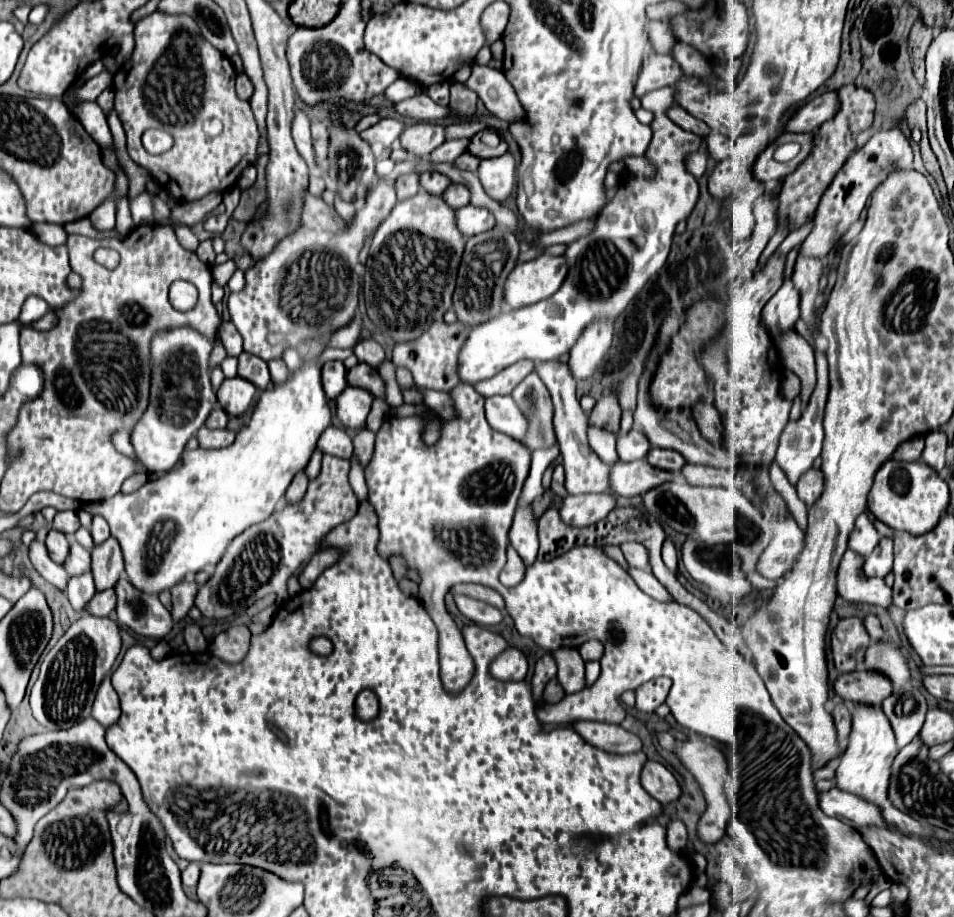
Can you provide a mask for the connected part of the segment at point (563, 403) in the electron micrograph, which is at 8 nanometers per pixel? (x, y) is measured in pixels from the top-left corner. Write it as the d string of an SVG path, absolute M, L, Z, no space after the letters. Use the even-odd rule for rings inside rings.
M549 360L547 364L535 366L535 372L545 382L547 390L551 392L553 406L555 406L555 434L563 456L565 466L565 488L569 494L591 494L591 492L607 492L609 490L609 466L599 460L599 456L591 450L587 442L587 414L581 410L579 400L575 396L575 378L567 364L559 360Z

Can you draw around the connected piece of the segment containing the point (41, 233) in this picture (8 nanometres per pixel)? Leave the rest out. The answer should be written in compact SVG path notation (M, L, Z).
M33 224L31 228L37 234L37 238L49 246L65 244L65 230L59 224Z

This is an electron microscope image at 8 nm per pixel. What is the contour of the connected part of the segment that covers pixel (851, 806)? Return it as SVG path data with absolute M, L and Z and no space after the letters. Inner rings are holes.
M831 788L827 792L817 792L817 796L819 796L819 806L827 816L835 816L851 828L861 828L861 826L889 828L881 818L881 810L861 800L855 794L847 794L839 788Z

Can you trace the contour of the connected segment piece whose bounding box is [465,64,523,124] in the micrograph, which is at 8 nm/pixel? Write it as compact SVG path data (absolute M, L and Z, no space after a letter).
M473 64L471 66L473 72L469 76L469 80L465 82L465 86L469 86L471 90L477 92L477 96L483 100L485 108L505 120L505 122L519 122L523 120L523 106L517 100L517 94L513 90L513 86L507 82L505 74L501 70L489 68L489 66L479 66Z

